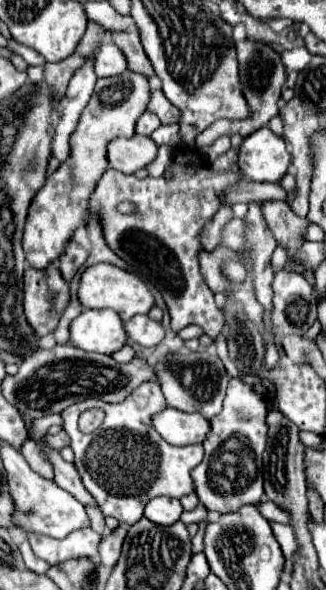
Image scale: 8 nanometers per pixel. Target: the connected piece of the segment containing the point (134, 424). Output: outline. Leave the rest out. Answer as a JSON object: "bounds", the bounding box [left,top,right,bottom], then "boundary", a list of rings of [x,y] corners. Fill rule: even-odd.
{"bounds":[62,380,204,526],"boundary":[[[150,380],[142,382],[142,386],[130,392],[118,404],[88,398],[74,406],[68,406],[62,412],[64,430],[72,438],[70,446],[78,458],[78,462],[74,458],[74,466],[104,516],[112,516],[118,522],[132,526],[144,516],[144,506],[154,496],[182,498],[184,494],[194,492],[194,480],[190,472],[202,462],[204,448],[202,444],[178,448],[160,438],[160,434],[152,426],[152,416],[162,412],[164,408],[166,400],[160,392],[160,386],[156,380]],[[88,408],[104,410],[104,422],[92,434],[84,434],[78,428],[78,416]]]}

